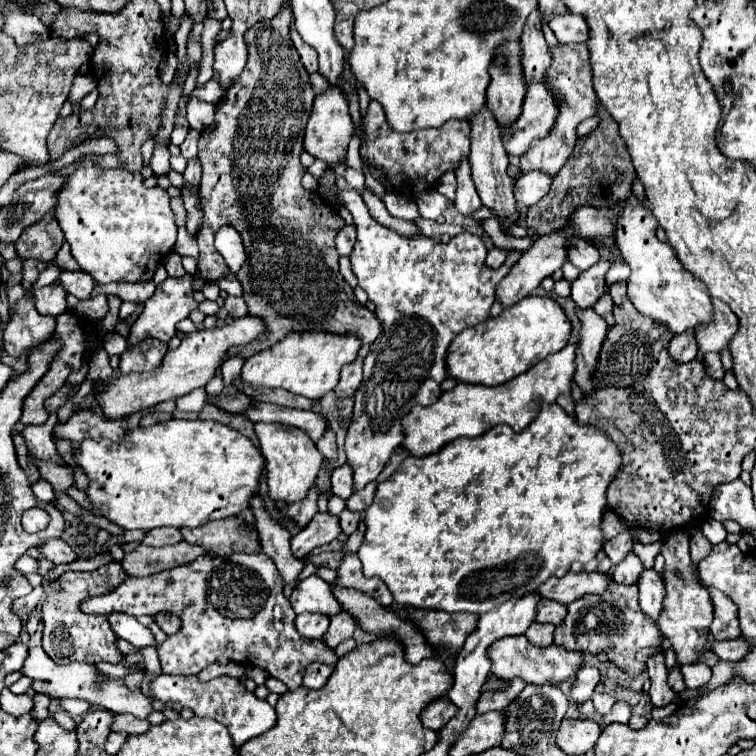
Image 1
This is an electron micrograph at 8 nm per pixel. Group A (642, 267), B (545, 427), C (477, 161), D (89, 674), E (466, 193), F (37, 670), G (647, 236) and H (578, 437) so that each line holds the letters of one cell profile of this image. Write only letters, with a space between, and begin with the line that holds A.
A G
B H
C
D F
E

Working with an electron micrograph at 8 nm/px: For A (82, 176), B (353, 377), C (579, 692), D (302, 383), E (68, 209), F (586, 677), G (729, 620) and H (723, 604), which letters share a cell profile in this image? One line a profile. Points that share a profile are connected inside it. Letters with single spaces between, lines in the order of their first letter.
A E
B
C F
D
G H

